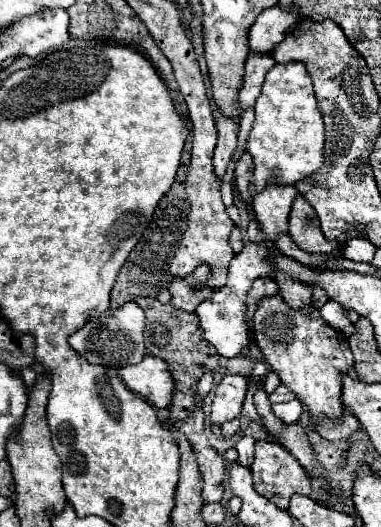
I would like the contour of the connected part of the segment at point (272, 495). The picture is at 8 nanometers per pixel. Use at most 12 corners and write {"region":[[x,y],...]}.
{"region":[[256,441],[254,487],[280,509],[310,495],[310,477],[288,449]]}

